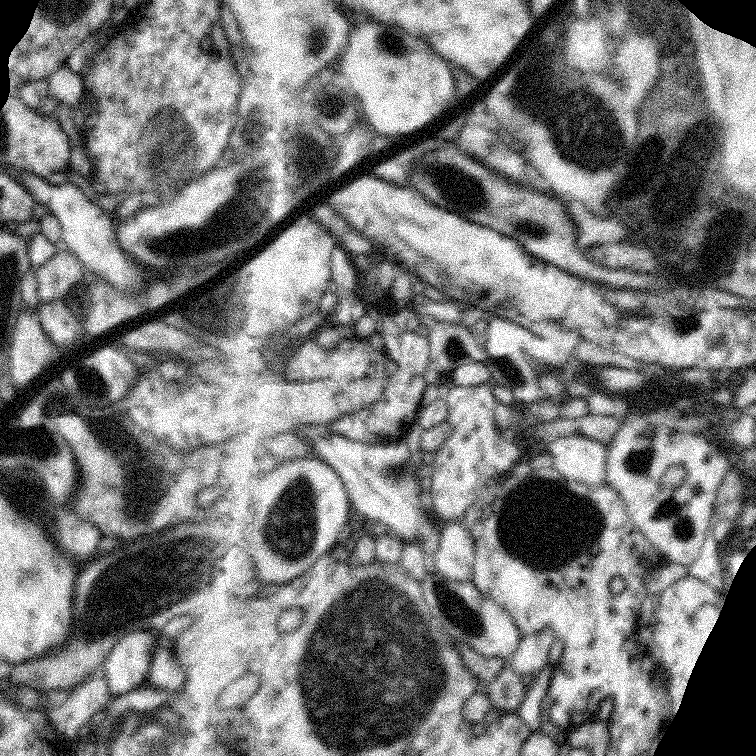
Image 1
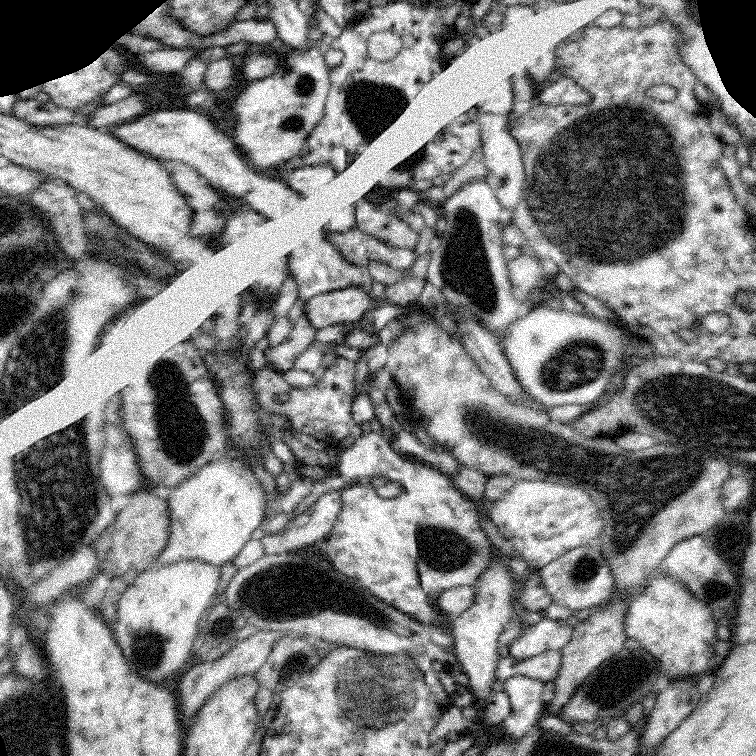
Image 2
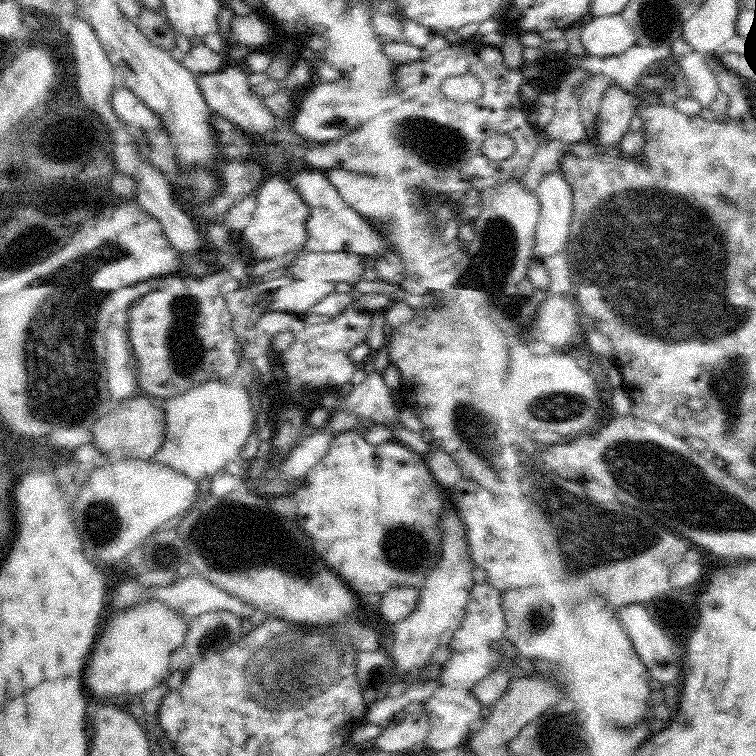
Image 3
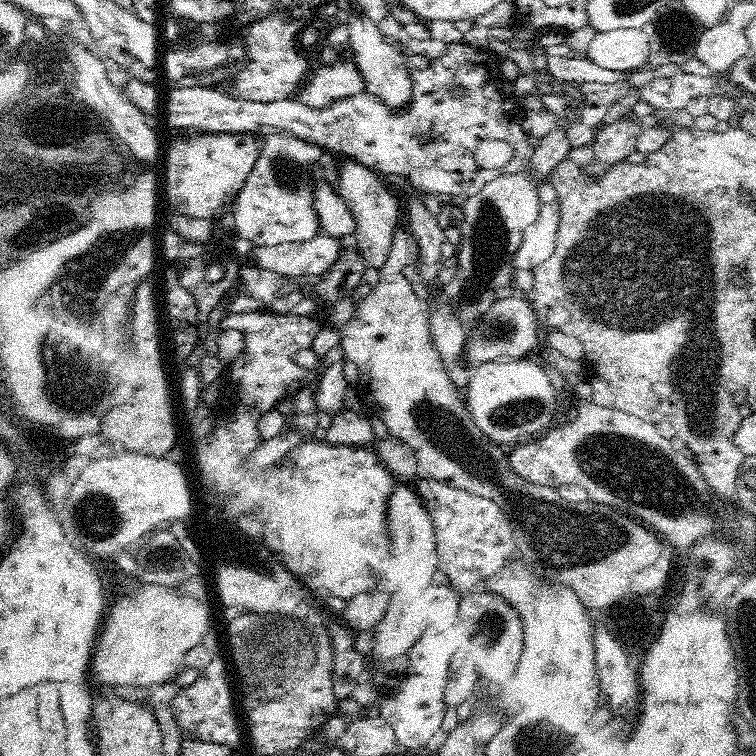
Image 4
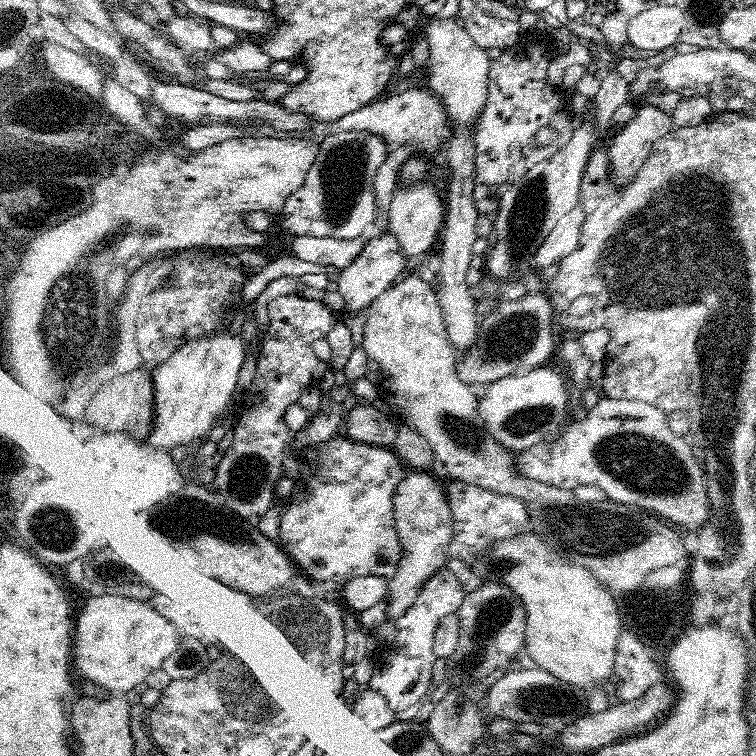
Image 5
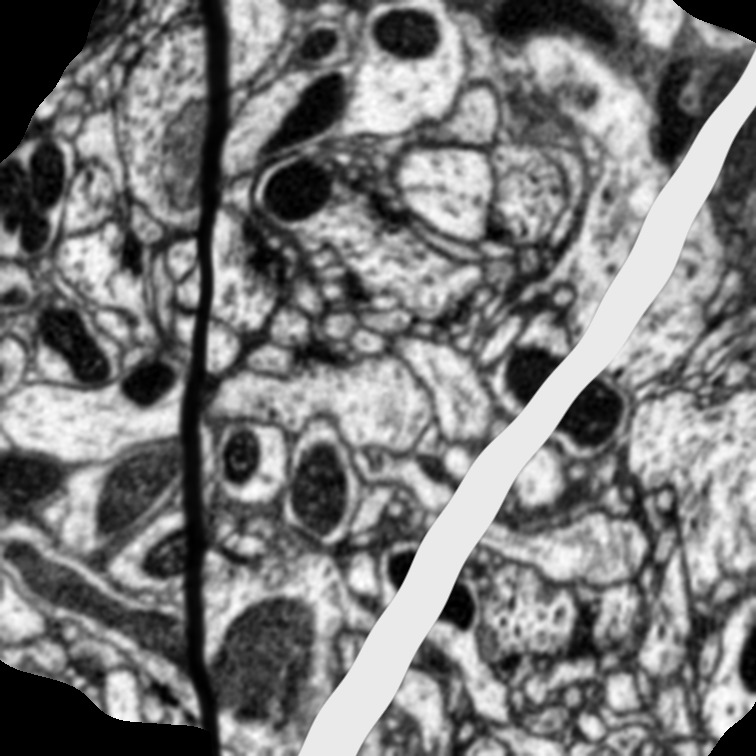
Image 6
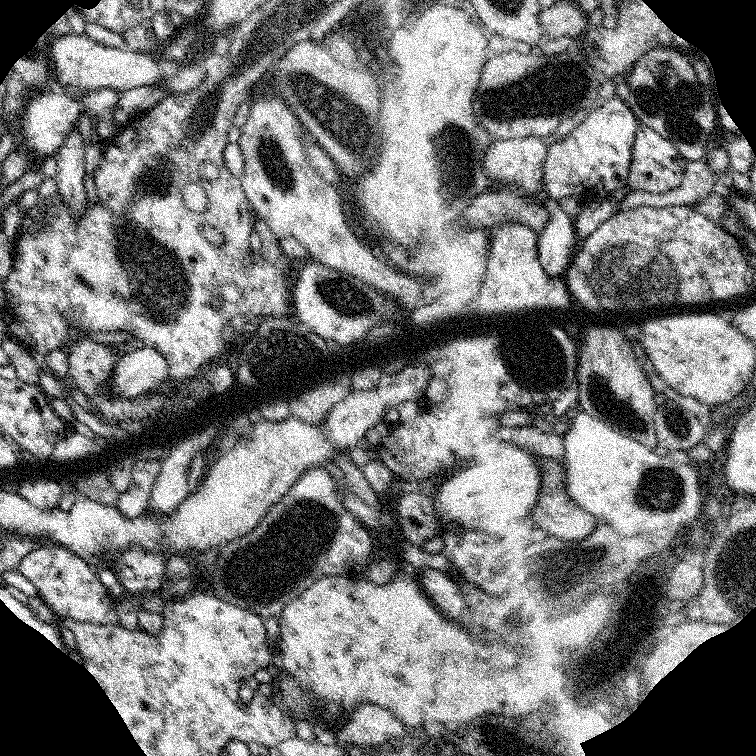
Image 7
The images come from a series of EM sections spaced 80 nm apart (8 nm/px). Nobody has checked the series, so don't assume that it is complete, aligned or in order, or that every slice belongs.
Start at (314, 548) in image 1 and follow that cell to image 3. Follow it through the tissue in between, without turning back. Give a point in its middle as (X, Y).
(552, 394)

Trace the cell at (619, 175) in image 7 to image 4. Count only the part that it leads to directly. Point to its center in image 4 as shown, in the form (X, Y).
(417, 711)

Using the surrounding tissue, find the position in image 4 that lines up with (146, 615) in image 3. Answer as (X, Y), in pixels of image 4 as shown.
(150, 613)

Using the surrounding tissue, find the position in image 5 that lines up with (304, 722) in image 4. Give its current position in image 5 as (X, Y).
(292, 747)

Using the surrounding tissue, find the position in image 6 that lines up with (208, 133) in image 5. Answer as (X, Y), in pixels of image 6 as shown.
(707, 324)

